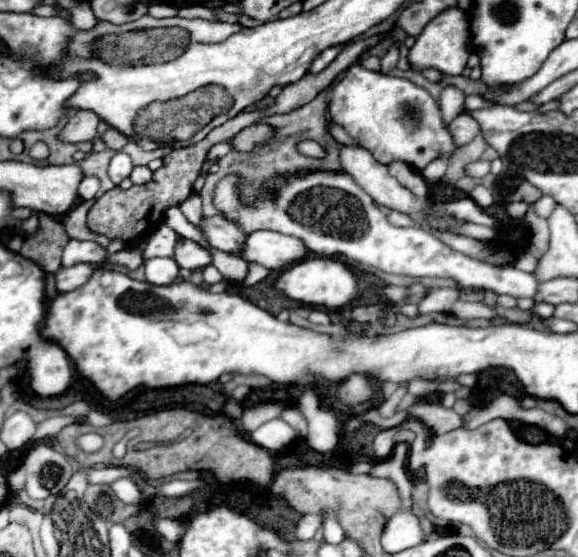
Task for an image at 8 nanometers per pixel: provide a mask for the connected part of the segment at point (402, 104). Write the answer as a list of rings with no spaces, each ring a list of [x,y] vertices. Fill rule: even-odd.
[[[359,63],[351,65],[333,85],[329,115],[361,147],[369,149],[379,163],[405,161],[417,171],[423,171],[433,159],[451,157],[459,149],[451,139],[449,125],[443,121],[439,103],[425,89],[407,79],[367,71]]]

